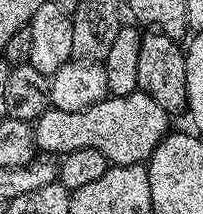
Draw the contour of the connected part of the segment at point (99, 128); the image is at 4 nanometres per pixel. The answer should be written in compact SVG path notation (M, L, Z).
M135 91L126 96L106 96L104 100L95 102L95 106L87 106L87 110L59 110L50 107L42 114L33 124L33 137L37 143L38 149L45 154L53 154L49 152L57 152L56 154L64 154L71 150L99 150L99 154L103 154L109 159L110 165L119 164L145 164L149 159L149 155L155 150L155 146L159 146L159 142L170 131L171 125L170 113L163 110L163 106L159 106L159 102L155 102L155 98L148 96L146 92Z

